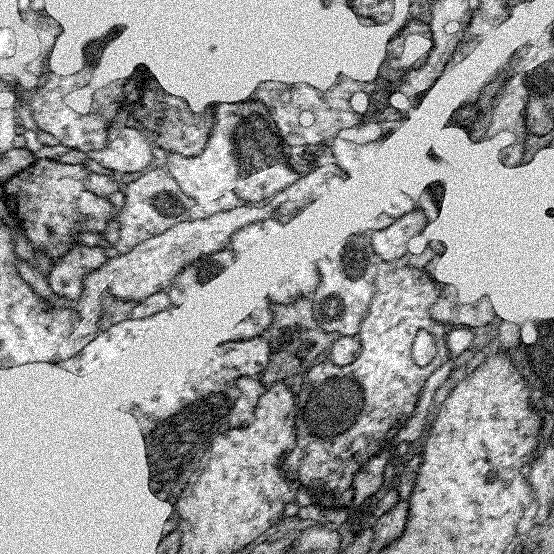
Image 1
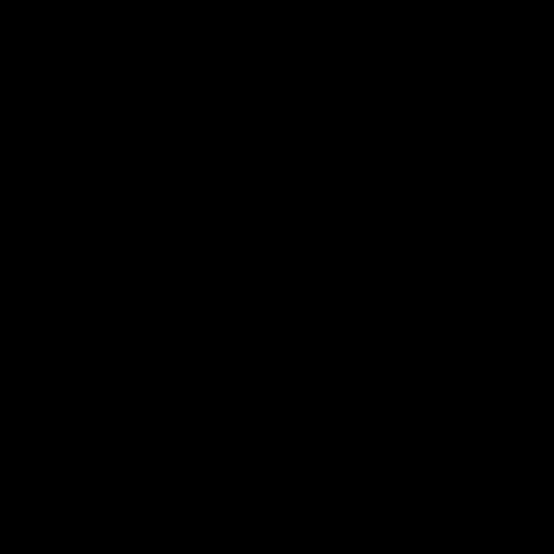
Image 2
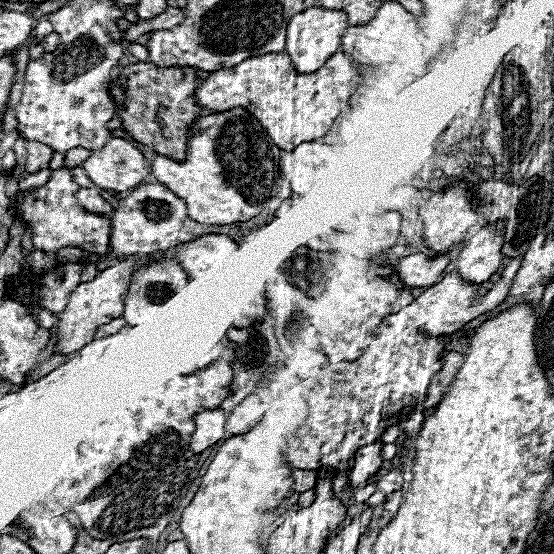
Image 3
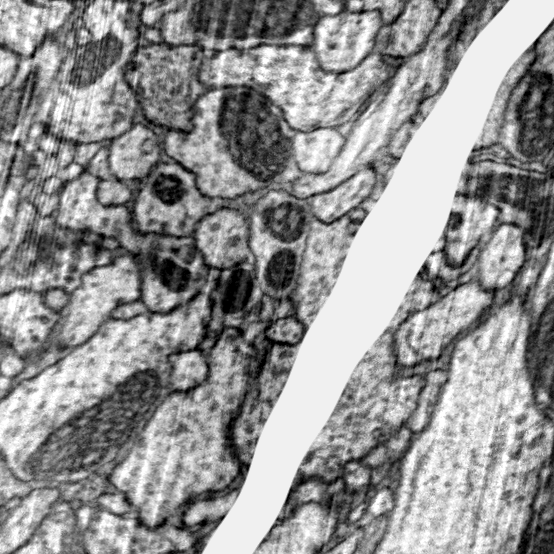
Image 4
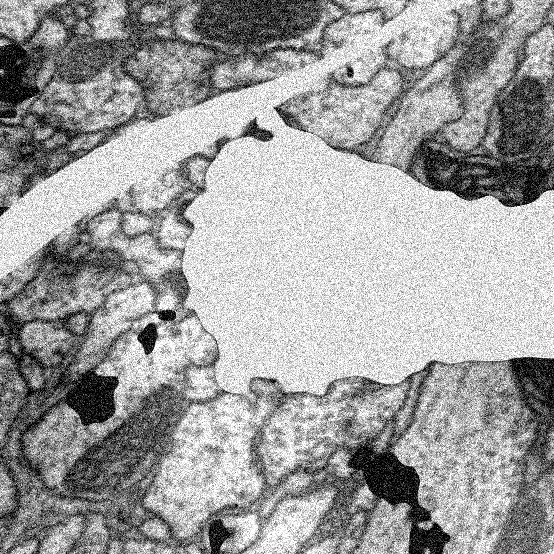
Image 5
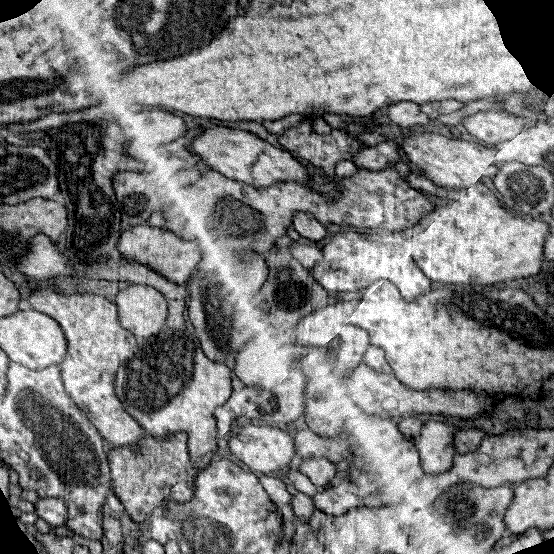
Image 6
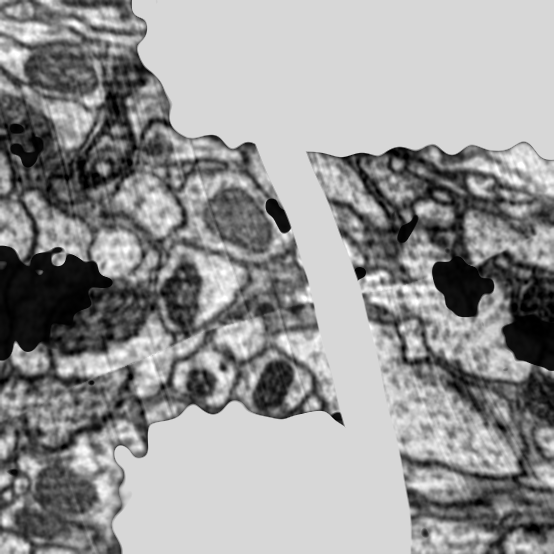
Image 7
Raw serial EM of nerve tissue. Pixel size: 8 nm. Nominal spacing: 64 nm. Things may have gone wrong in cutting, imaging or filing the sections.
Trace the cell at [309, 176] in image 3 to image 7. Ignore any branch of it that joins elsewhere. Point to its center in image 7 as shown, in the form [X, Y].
[116, 250]

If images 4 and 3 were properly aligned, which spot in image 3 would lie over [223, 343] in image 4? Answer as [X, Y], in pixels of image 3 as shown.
[243, 401]

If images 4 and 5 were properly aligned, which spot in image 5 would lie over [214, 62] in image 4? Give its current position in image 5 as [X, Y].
[233, 68]

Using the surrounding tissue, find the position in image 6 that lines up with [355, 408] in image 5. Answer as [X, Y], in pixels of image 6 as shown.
[329, 168]

